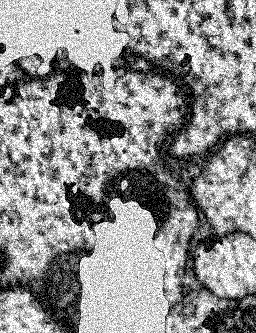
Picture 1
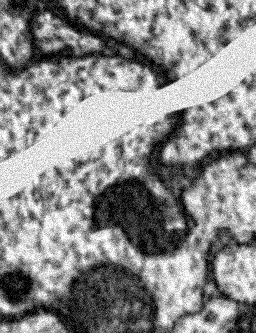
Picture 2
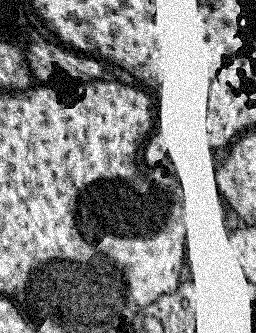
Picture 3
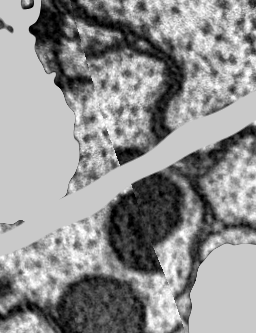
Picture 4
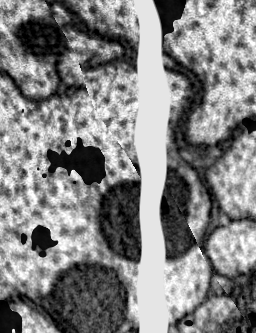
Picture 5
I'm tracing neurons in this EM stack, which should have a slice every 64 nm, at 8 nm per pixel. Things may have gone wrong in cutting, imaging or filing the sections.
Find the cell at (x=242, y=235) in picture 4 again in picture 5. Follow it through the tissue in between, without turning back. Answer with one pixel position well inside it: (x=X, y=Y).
(x=243, y=245)

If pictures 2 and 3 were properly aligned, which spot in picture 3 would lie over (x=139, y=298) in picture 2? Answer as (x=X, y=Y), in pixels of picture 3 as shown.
(x=108, y=273)

